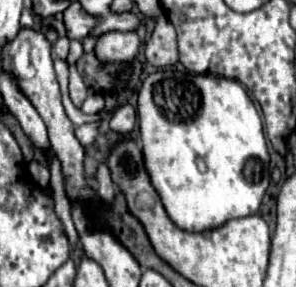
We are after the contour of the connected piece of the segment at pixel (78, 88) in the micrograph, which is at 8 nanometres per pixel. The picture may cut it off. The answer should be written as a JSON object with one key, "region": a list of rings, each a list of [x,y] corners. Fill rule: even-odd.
{"region":[[[71,66],[69,68],[69,94],[71,94],[71,100],[77,108],[81,108],[83,100],[87,98],[87,86],[83,84],[81,76],[77,74],[77,68]]]}

